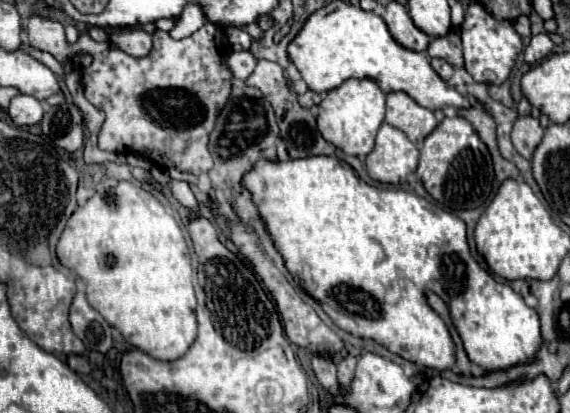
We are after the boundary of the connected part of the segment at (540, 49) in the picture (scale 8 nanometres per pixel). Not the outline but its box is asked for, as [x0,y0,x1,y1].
[524,33,554,63]

